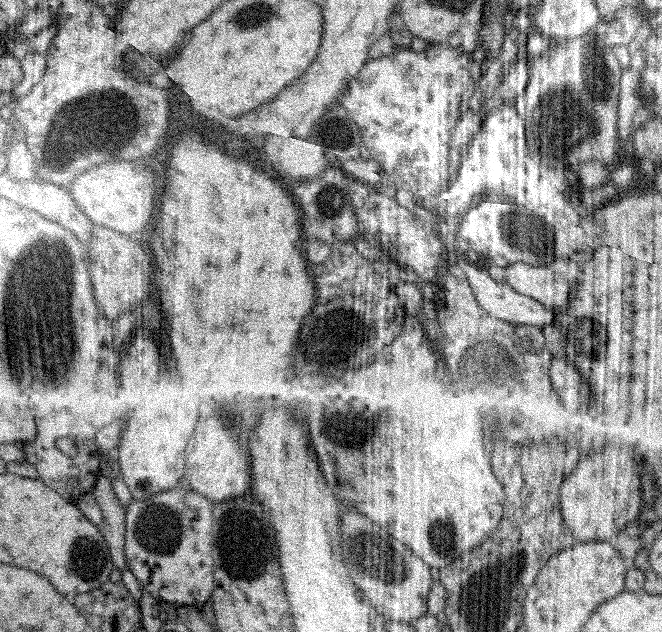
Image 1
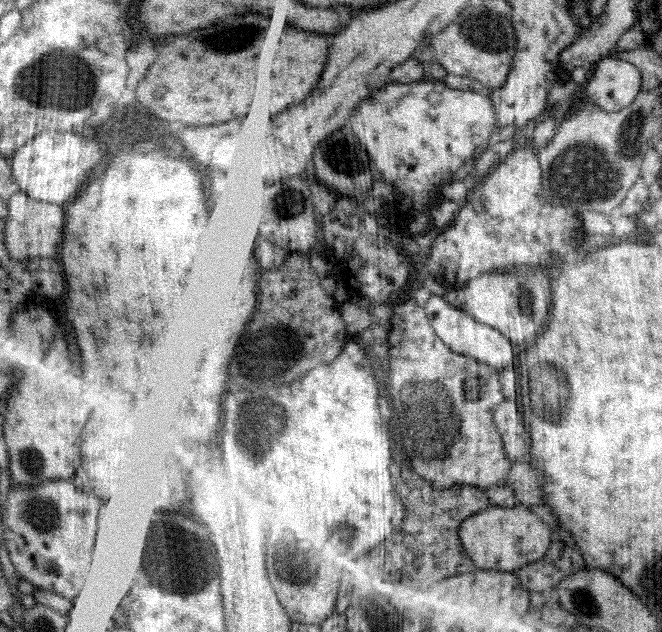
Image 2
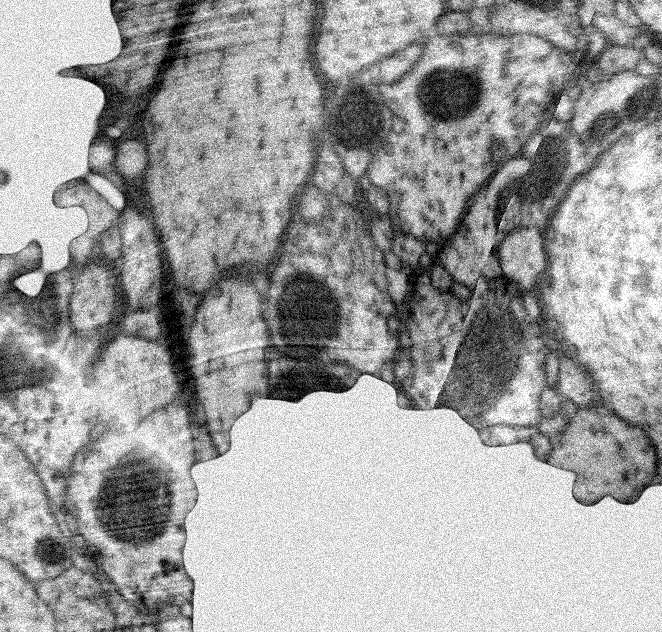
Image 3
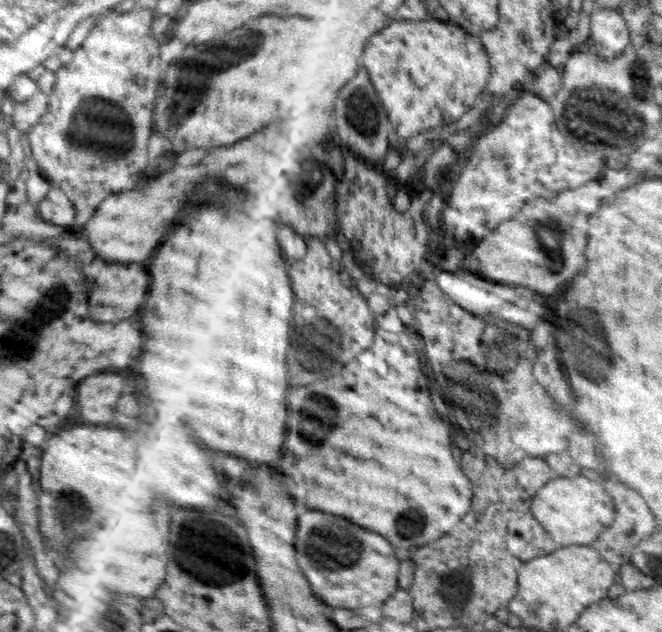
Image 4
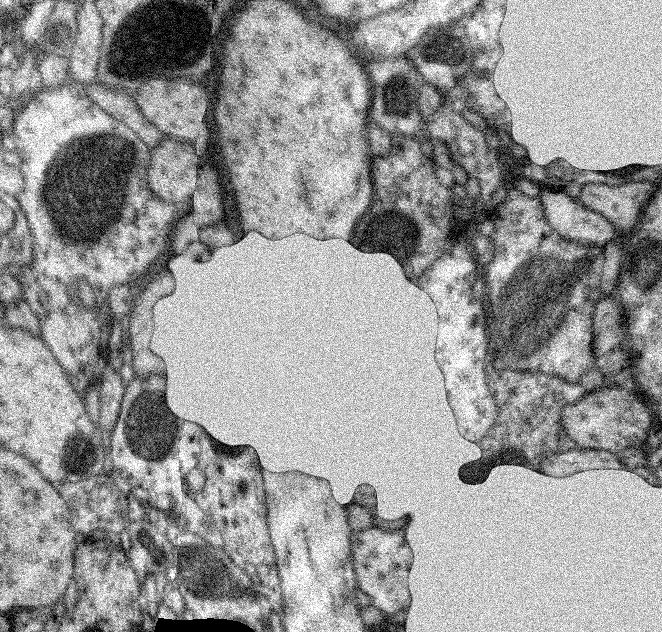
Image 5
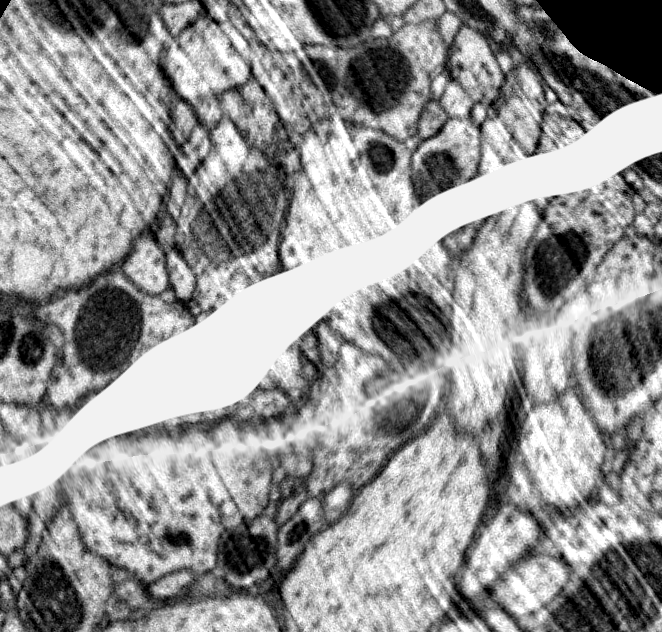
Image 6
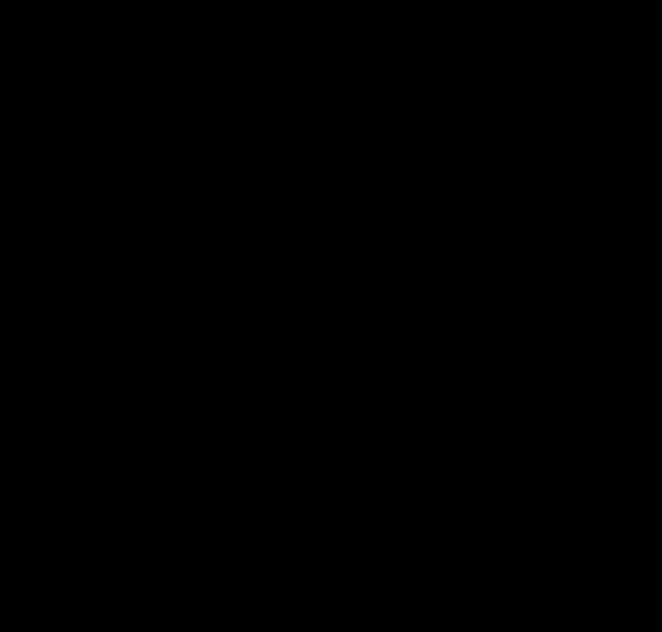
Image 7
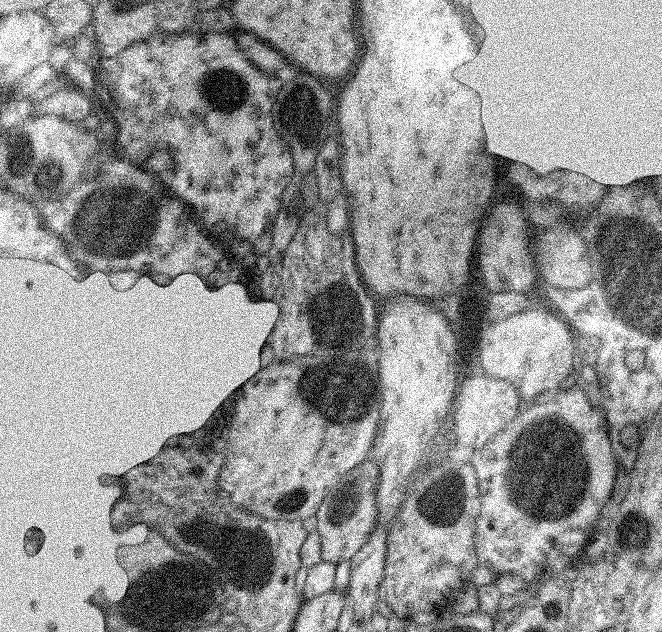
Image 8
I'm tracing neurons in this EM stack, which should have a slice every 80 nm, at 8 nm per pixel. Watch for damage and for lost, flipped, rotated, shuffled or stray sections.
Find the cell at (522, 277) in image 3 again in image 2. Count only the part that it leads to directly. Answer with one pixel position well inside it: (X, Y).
(516, 302)

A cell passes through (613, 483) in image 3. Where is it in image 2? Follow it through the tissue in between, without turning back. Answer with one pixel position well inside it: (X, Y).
(505, 539)

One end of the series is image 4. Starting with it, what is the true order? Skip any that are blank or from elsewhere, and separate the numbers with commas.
4, 2, 1, 5, 6, 8, 3

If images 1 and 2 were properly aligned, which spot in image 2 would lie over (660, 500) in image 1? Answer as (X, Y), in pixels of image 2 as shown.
(576, 550)

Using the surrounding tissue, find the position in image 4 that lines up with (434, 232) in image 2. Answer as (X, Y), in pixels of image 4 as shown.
(445, 199)

